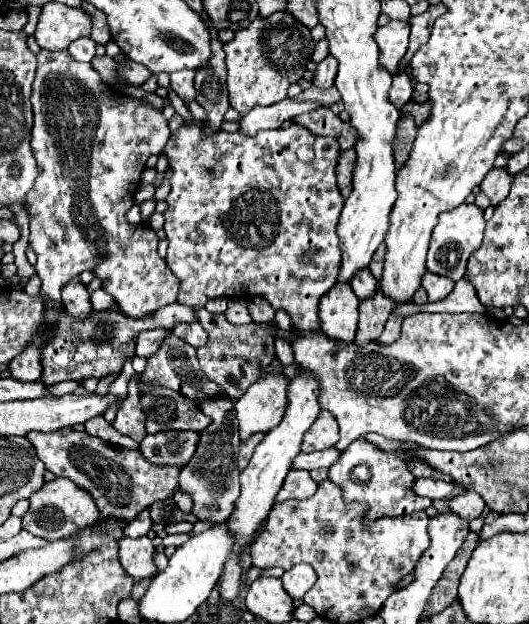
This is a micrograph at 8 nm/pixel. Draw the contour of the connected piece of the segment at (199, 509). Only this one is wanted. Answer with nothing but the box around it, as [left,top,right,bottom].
[180,397,240,523]

